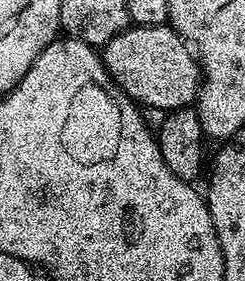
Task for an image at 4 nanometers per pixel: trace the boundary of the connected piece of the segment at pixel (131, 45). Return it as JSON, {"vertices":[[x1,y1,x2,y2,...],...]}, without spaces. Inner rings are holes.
{"vertices":[[131,25,101,48,102,63,114,79,117,90,143,108,155,107,161,113,190,107,198,98,202,82,200,64,189,43,169,25]]}

